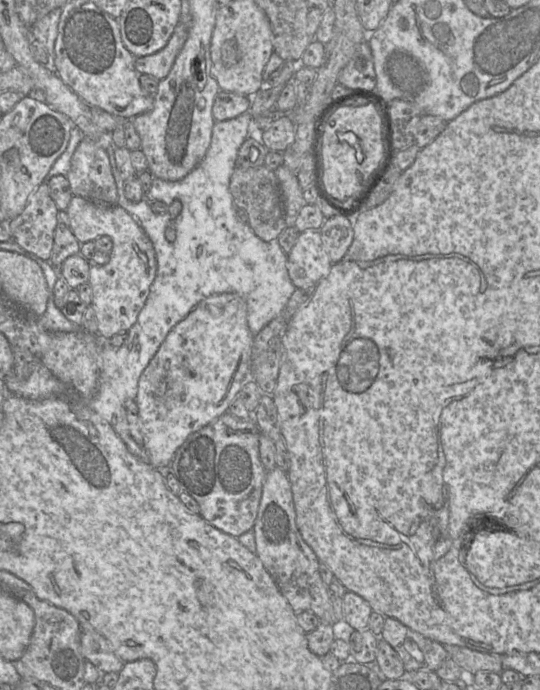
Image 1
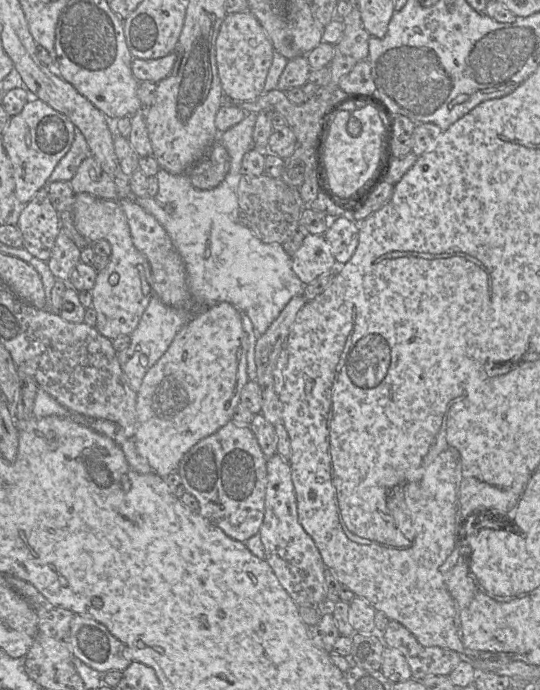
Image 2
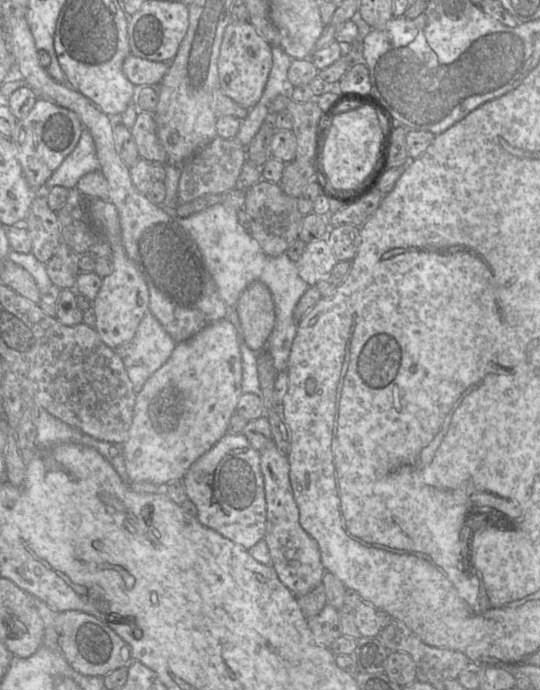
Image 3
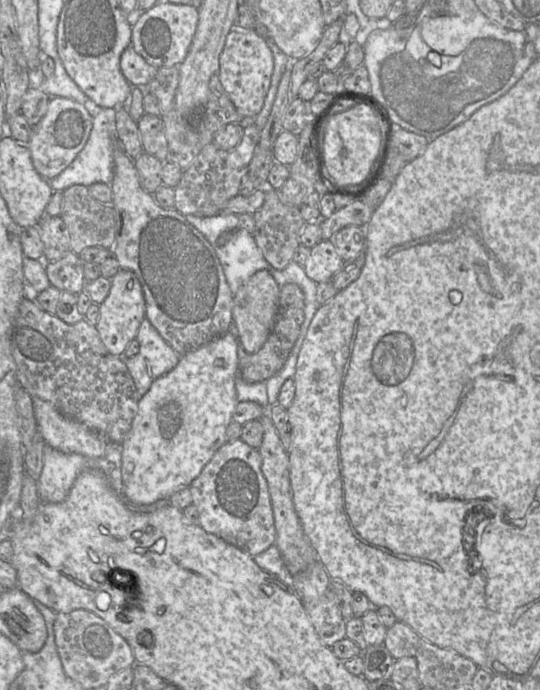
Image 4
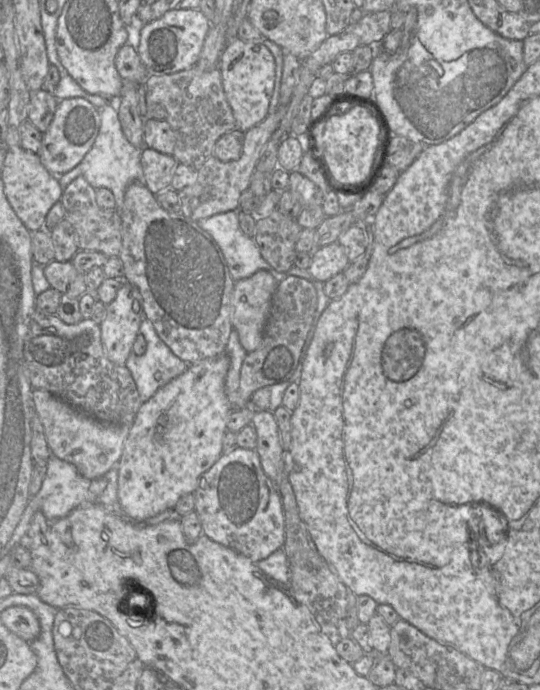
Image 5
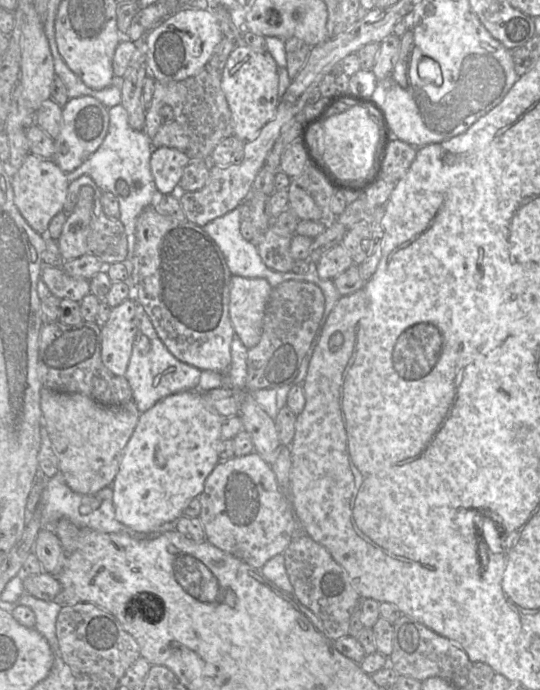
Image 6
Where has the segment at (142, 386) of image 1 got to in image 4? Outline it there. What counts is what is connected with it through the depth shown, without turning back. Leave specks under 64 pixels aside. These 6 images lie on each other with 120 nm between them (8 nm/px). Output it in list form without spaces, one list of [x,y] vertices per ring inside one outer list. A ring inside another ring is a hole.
[[[228,331],[221,337],[201,346],[200,348],[182,356],[177,366],[167,374],[155,379],[147,393],[142,396],[138,403],[138,410],[133,419],[131,429],[121,444],[121,474],[123,482],[123,496],[134,505],[148,505],[161,499],[169,499],[172,494],[180,489],[189,487],[192,481],[198,477],[204,466],[212,459],[216,451],[226,443],[226,431],[232,422],[232,414],[237,403],[235,380],[238,367],[238,341]]]

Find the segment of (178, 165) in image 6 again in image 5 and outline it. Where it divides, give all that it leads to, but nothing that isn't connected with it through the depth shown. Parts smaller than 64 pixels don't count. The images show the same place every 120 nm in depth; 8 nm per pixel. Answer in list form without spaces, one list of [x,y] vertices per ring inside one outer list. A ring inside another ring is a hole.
[[[144,147],[141,150],[140,163],[143,171],[143,183],[149,191],[157,195],[170,188],[178,164],[173,155],[162,154]]]

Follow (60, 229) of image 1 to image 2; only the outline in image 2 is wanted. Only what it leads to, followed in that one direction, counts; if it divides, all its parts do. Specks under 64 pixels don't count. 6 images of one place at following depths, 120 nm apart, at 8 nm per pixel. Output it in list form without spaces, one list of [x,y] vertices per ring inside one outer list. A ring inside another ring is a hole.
[[[61,228],[52,254],[47,261],[51,272],[57,279],[68,283],[71,271],[80,262],[81,250]]]

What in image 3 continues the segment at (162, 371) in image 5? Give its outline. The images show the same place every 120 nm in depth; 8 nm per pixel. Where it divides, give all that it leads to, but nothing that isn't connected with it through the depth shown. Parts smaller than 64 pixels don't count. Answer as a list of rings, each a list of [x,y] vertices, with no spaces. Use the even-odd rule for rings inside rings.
[[[148,312],[135,333],[132,352],[122,359],[136,394],[167,362],[176,345],[157,318]]]

